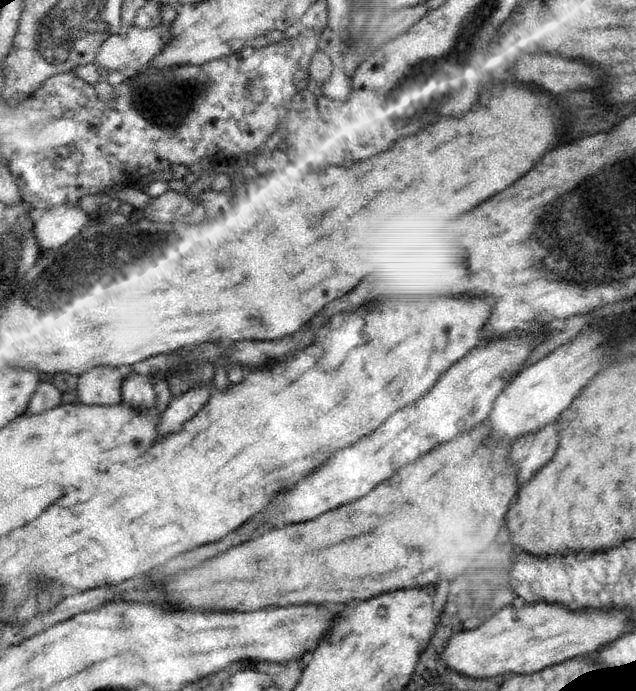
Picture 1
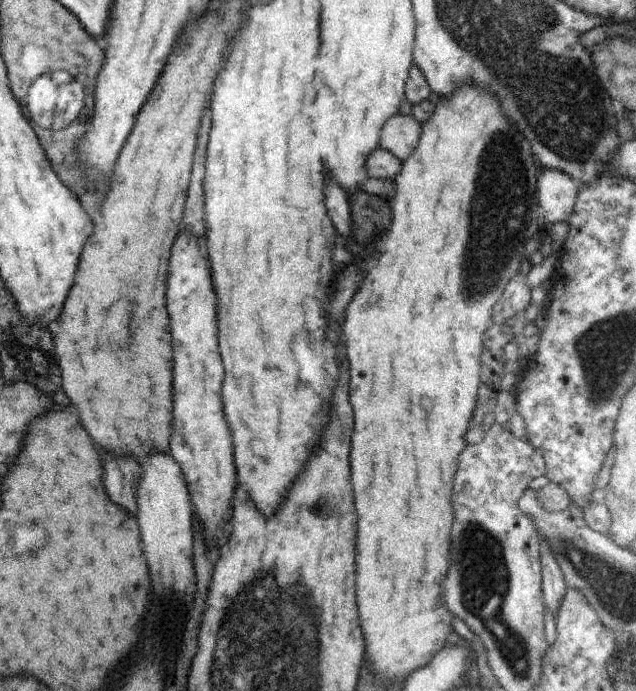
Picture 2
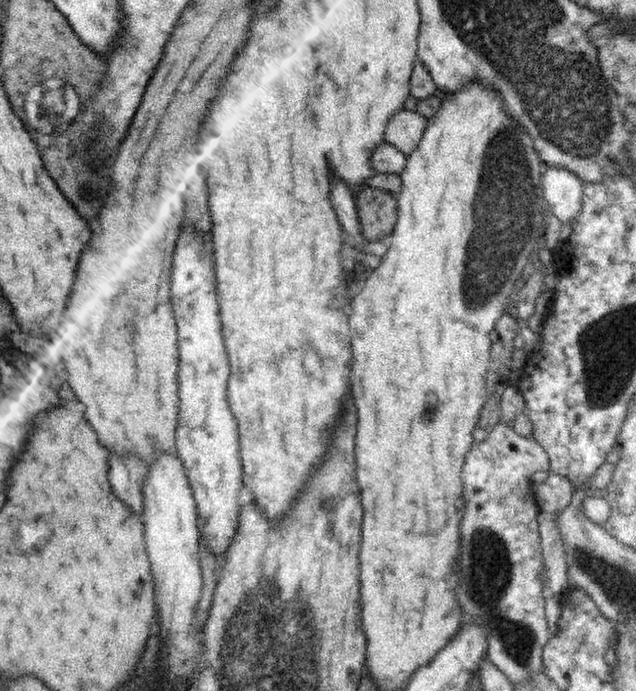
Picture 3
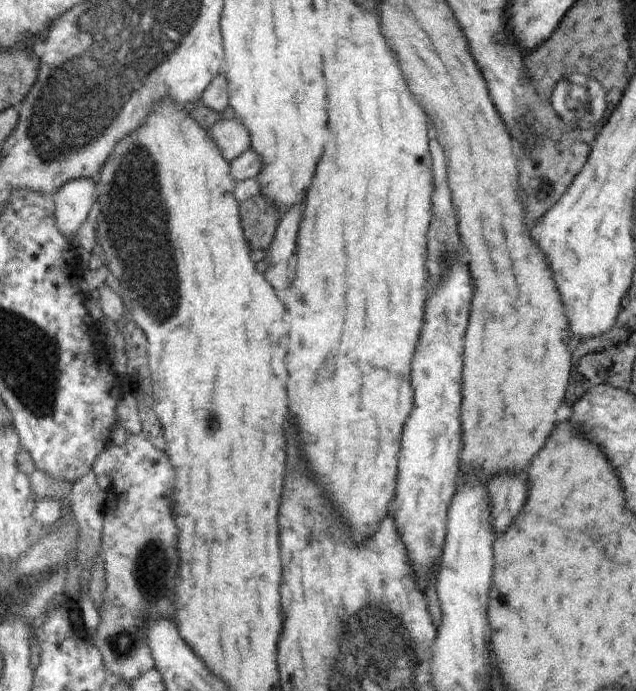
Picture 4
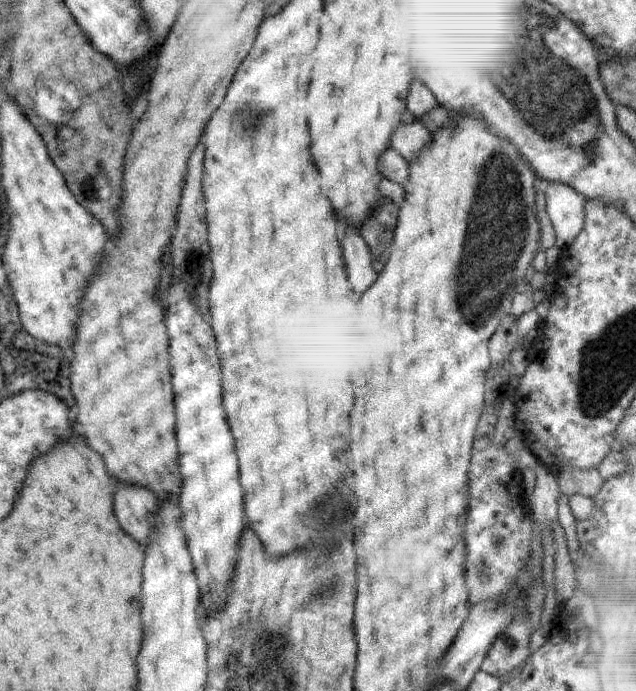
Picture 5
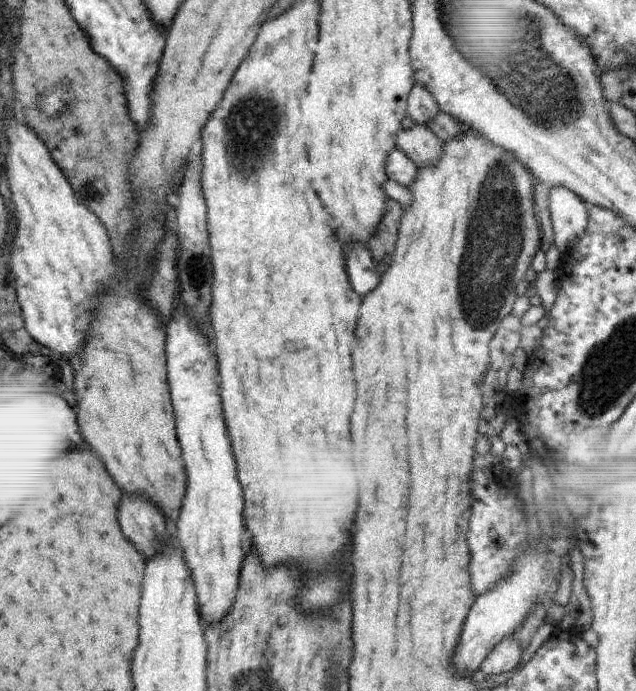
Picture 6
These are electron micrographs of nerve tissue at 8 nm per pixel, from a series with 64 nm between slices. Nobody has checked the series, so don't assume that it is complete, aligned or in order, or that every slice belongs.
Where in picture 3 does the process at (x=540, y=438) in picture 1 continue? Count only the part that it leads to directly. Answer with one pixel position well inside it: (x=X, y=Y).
(x=118, y=478)

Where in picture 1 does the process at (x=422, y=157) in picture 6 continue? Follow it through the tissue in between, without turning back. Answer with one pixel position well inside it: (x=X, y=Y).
(x=101, y=385)

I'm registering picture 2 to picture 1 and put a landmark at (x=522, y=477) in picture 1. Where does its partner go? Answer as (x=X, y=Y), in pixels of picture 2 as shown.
(x=100, y=446)

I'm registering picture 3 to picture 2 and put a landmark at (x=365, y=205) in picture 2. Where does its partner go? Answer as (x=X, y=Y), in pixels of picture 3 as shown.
(x=369, y=200)

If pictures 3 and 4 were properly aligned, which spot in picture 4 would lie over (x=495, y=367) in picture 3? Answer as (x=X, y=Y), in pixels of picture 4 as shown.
(x=144, y=372)

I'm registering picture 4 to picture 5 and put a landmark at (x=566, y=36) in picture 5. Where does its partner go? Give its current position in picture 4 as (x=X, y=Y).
(x=69, y=36)

